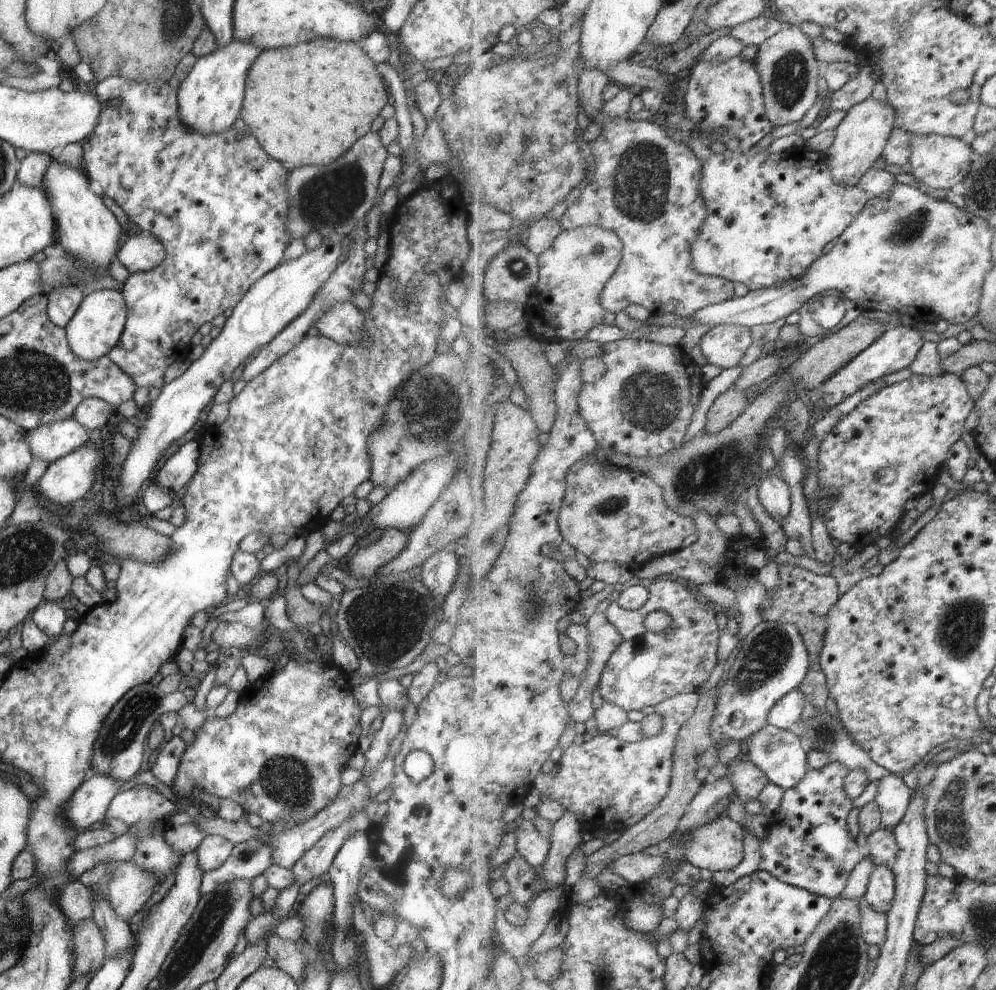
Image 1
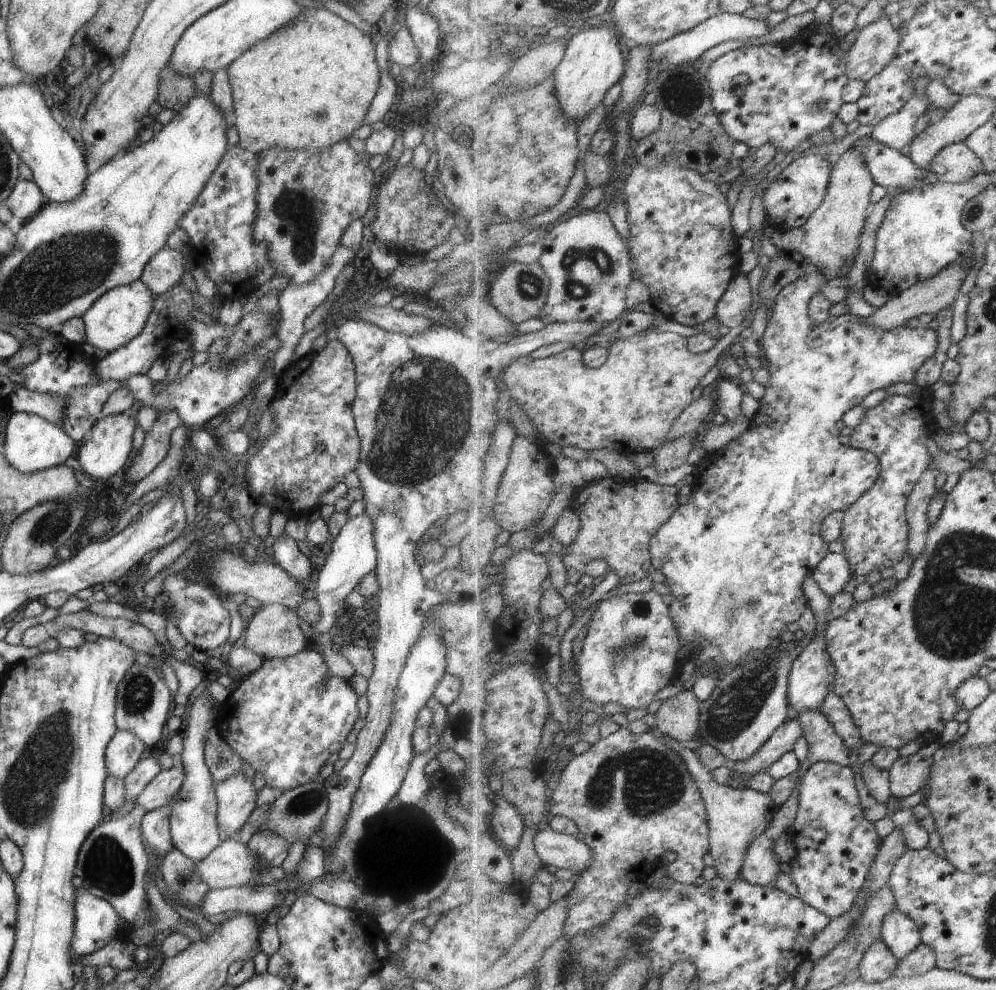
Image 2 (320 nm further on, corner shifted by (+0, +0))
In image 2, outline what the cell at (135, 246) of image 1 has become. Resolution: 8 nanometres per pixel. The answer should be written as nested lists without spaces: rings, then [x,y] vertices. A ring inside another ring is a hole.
[[[165,246],[149,258],[139,279],[152,293],[160,295],[180,282],[185,269],[185,256]]]

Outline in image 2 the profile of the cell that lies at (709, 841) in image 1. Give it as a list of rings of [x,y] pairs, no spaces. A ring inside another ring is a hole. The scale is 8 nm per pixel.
[[[763,834],[747,849],[742,875],[744,880],[751,884],[777,889],[777,881],[783,874],[781,863],[775,852],[775,841],[769,840],[769,837]]]

